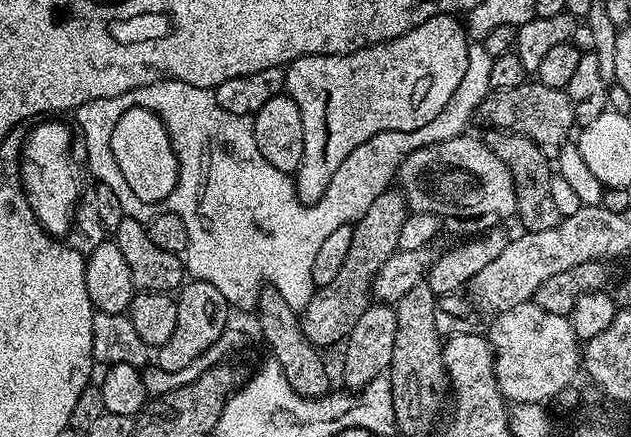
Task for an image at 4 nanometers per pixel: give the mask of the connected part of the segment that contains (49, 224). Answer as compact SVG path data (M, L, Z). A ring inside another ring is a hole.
M42 120L35 125L38 126L33 131L31 129L26 134L21 150L20 177L28 204L41 227L51 236L63 237L68 234L72 214L81 193L71 159L72 128L55 120Z

